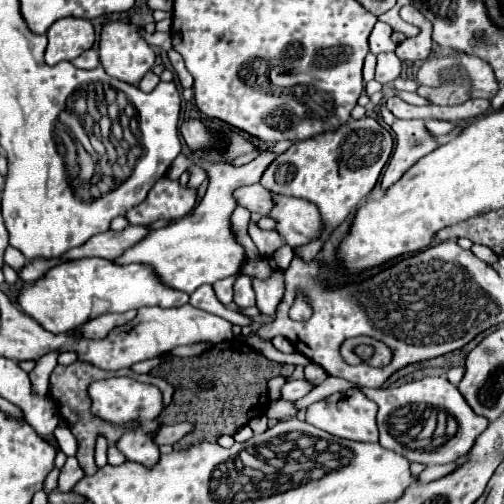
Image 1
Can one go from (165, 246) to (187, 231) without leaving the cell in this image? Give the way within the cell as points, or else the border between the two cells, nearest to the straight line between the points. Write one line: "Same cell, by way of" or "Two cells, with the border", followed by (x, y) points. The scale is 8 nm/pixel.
Same cell, by way of (175, 238)

